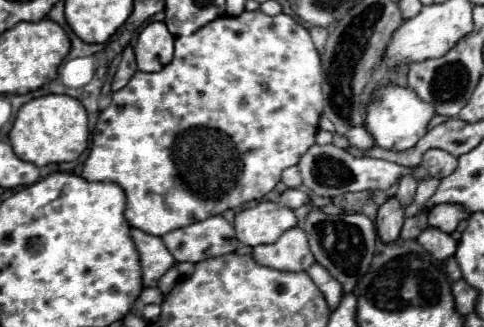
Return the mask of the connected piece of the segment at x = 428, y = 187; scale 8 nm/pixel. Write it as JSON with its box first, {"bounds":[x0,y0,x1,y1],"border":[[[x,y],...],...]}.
{"bounds":[405,176,439,216],"border":[[[427,176],[423,182],[419,182],[417,192],[415,192],[415,198],[413,198],[411,206],[405,208],[405,214],[407,214],[407,216],[419,214],[419,210],[427,204],[427,200],[429,200],[429,198],[433,196],[433,192],[437,190],[437,184],[439,184],[439,180],[433,180],[431,176]]]}

